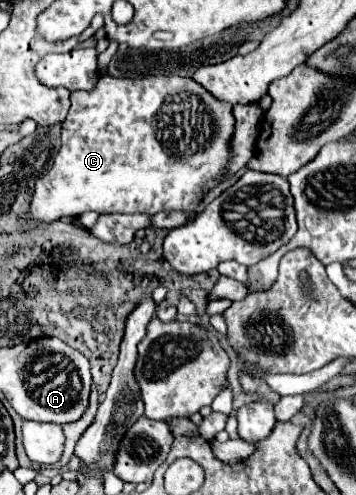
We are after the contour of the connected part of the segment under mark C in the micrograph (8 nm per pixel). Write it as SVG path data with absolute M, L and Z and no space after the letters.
M102 75L94 91L74 91L72 93L72 107L68 111L68 117L62 123L62 147L60 153L54 159L52 169L42 175L36 183L32 203L26 211L24 217L18 221L18 229L26 231L38 225L50 225L62 217L80 217L86 211L96 211L96 213L160 213L166 209L186 209L190 217L196 213L196 209L202 203L202 197L220 183L218 175L228 163L228 143L234 133L234 115L232 107L226 103L220 103L214 99L204 87L200 87L194 79L188 77L178 77L178 75L148 75L140 79L116 79L110 75Z

